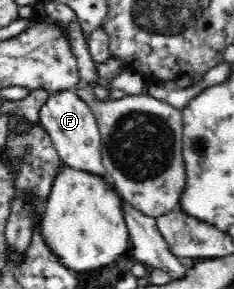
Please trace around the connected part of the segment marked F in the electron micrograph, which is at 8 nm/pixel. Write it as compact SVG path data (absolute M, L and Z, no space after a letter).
M74 91L51 92L39 110L38 118L44 130L50 135L50 140L65 166L100 174L112 183L109 172L105 170L101 161L101 134L96 117L78 93Z

